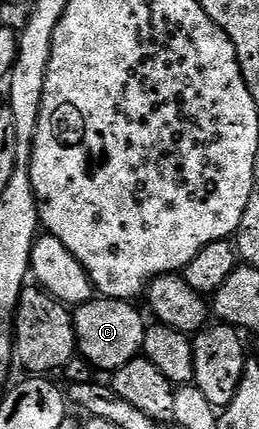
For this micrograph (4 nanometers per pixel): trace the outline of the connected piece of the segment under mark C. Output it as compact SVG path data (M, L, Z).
M100 297L98 301L84 304L74 311L77 350L96 371L114 372L140 357L148 323L143 322L138 308L130 301L104 297Z

